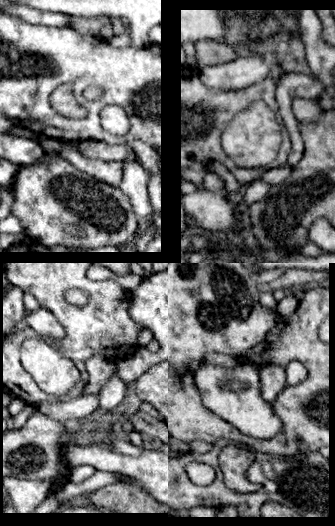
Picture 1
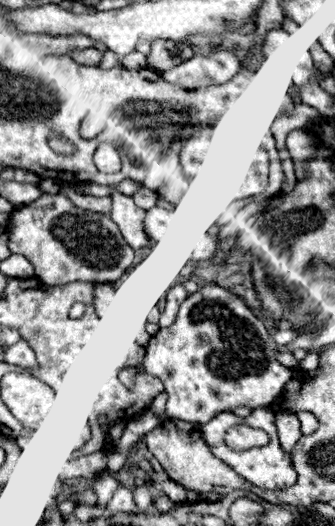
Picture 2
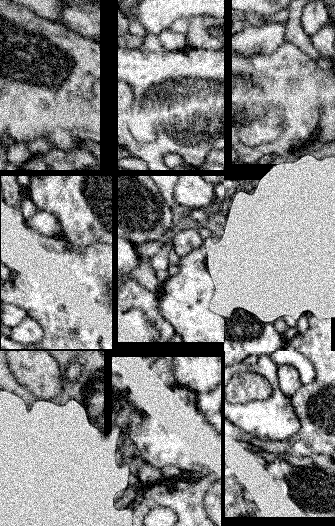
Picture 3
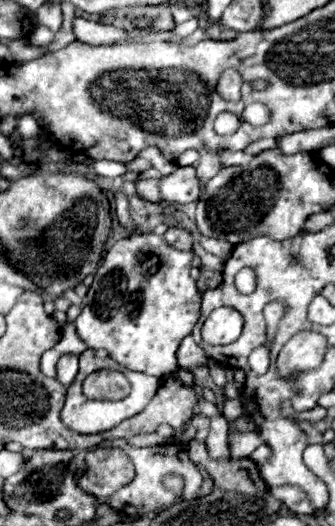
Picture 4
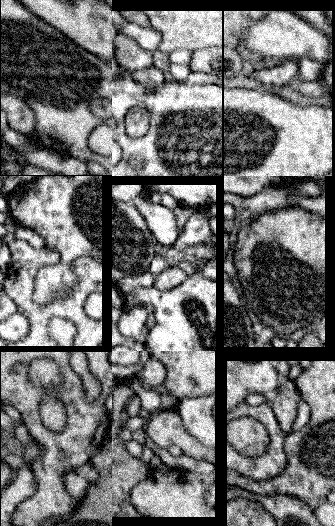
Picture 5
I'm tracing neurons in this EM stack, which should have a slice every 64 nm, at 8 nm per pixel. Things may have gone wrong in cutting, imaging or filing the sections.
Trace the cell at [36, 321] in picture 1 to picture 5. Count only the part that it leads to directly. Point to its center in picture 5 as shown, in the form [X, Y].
[14, 329]

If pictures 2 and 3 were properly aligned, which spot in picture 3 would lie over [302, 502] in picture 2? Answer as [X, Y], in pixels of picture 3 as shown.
[304, 452]

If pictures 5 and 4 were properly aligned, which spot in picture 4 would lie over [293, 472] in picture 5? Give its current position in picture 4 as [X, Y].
[54, 423]

